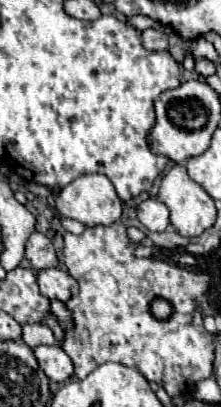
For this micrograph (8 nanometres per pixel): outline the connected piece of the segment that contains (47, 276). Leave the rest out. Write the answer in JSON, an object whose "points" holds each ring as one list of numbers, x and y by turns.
{"points":[[58,267,42,269,38,273,38,285,40,285,40,293,48,299,68,301,72,295,78,293,76,279]]}

